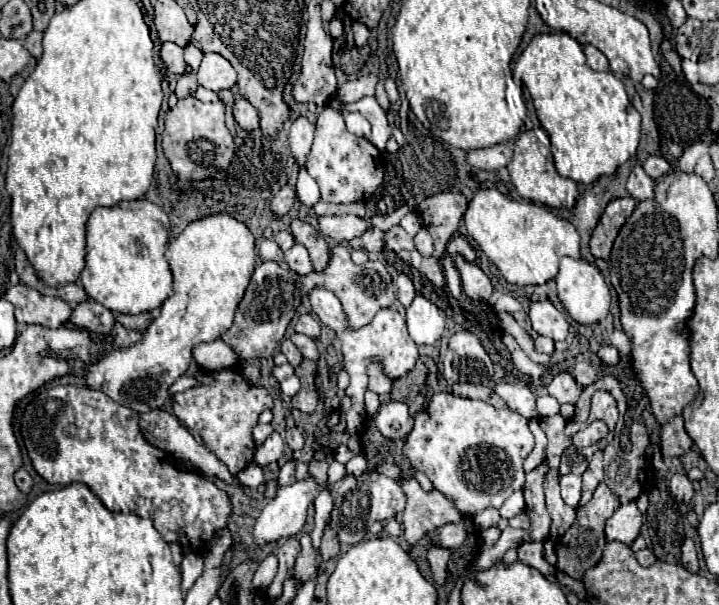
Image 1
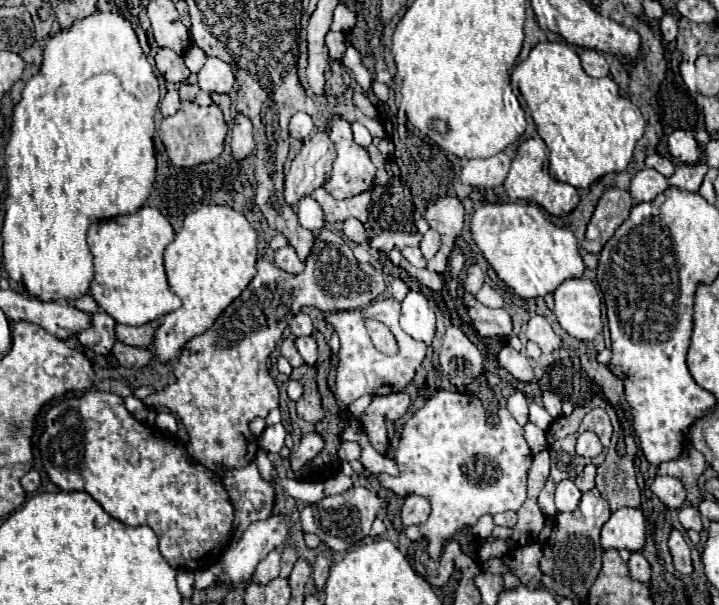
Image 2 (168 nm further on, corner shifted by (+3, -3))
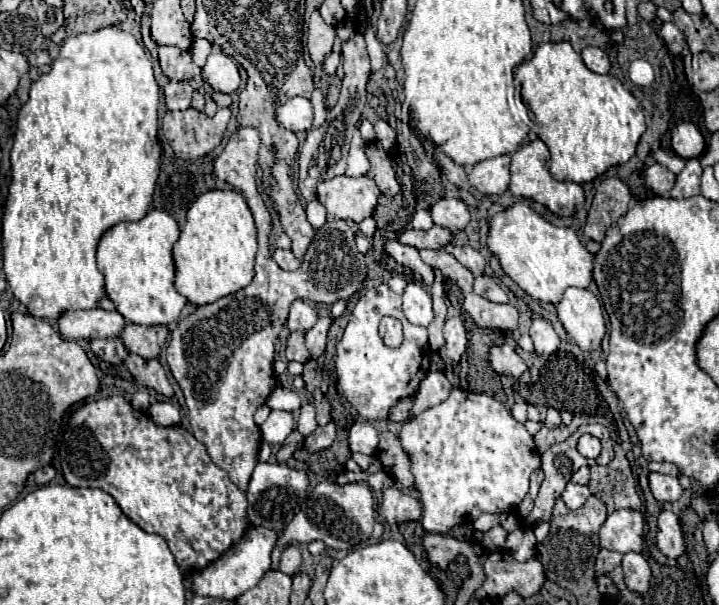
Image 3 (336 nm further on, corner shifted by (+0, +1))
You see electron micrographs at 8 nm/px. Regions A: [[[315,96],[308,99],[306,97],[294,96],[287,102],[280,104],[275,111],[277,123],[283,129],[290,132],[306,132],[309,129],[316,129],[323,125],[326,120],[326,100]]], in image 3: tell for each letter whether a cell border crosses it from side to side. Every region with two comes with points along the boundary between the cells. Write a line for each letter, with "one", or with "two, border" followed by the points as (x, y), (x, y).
A: two, border (310, 99), (313, 106), (312, 128)

